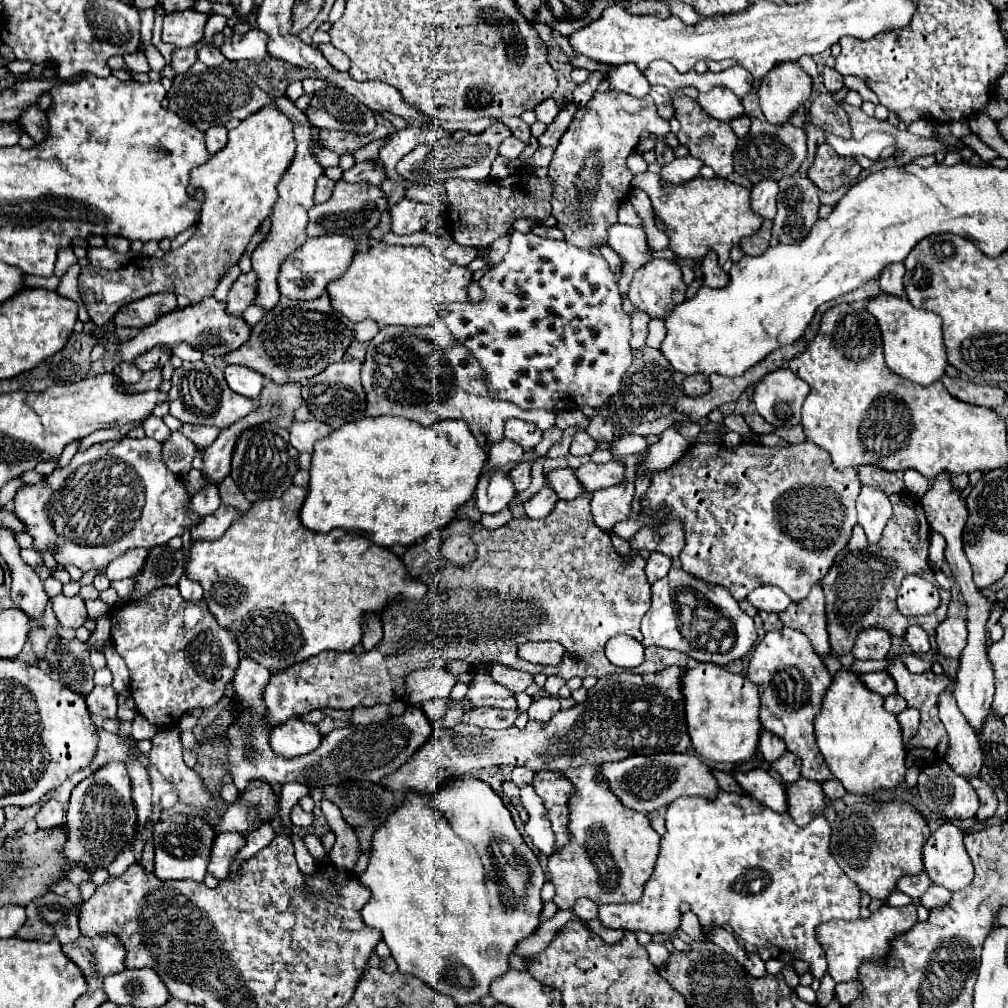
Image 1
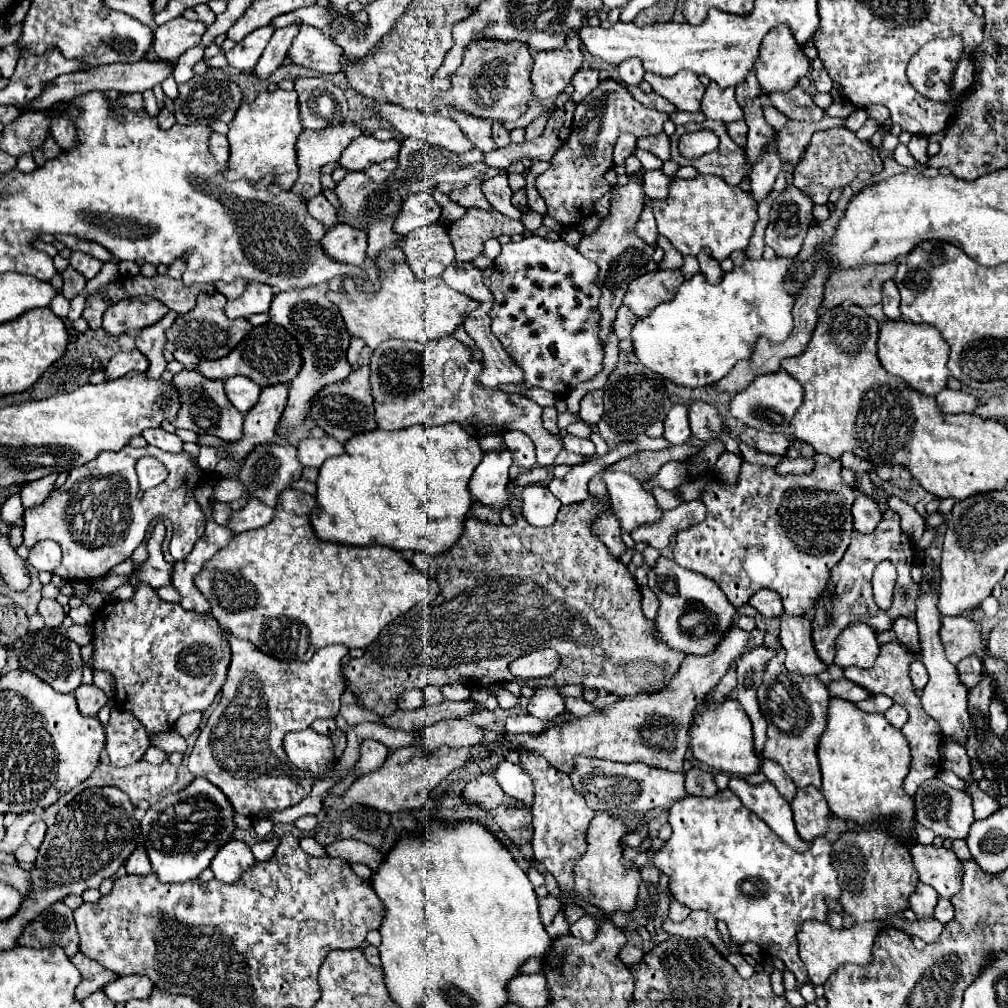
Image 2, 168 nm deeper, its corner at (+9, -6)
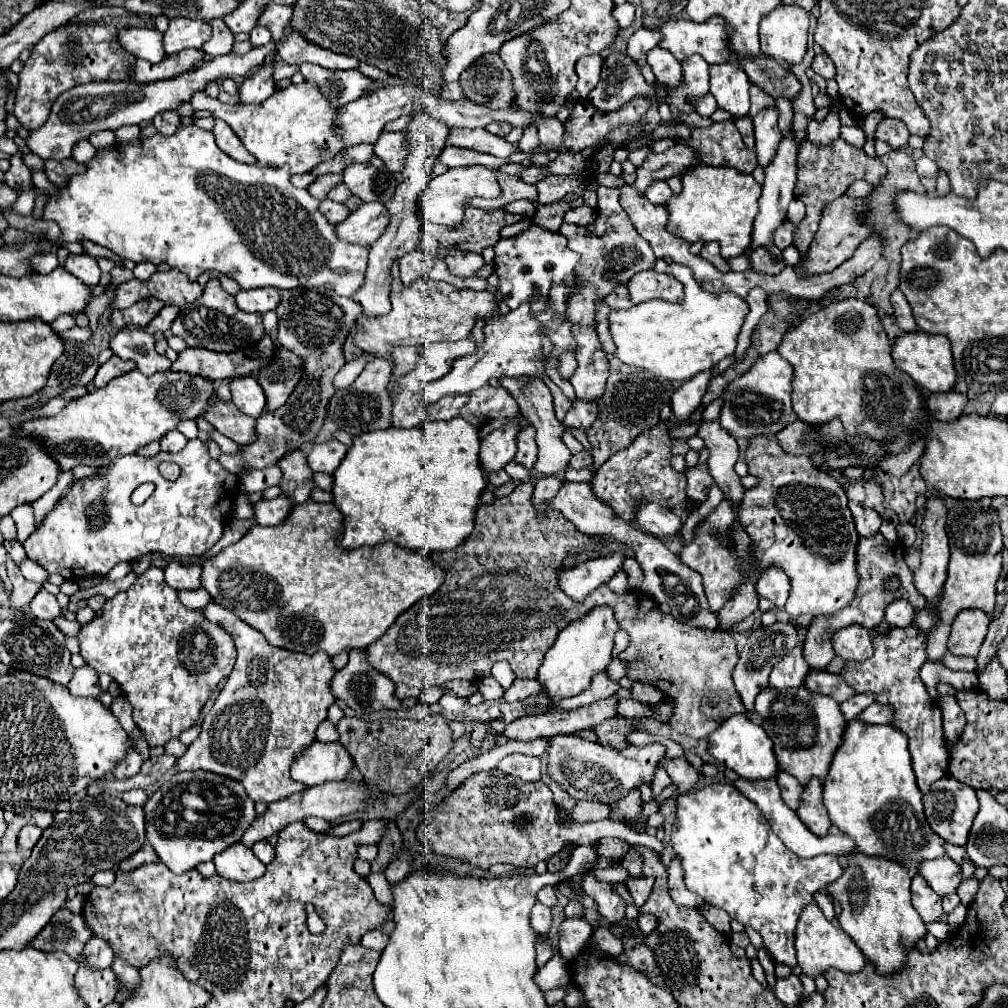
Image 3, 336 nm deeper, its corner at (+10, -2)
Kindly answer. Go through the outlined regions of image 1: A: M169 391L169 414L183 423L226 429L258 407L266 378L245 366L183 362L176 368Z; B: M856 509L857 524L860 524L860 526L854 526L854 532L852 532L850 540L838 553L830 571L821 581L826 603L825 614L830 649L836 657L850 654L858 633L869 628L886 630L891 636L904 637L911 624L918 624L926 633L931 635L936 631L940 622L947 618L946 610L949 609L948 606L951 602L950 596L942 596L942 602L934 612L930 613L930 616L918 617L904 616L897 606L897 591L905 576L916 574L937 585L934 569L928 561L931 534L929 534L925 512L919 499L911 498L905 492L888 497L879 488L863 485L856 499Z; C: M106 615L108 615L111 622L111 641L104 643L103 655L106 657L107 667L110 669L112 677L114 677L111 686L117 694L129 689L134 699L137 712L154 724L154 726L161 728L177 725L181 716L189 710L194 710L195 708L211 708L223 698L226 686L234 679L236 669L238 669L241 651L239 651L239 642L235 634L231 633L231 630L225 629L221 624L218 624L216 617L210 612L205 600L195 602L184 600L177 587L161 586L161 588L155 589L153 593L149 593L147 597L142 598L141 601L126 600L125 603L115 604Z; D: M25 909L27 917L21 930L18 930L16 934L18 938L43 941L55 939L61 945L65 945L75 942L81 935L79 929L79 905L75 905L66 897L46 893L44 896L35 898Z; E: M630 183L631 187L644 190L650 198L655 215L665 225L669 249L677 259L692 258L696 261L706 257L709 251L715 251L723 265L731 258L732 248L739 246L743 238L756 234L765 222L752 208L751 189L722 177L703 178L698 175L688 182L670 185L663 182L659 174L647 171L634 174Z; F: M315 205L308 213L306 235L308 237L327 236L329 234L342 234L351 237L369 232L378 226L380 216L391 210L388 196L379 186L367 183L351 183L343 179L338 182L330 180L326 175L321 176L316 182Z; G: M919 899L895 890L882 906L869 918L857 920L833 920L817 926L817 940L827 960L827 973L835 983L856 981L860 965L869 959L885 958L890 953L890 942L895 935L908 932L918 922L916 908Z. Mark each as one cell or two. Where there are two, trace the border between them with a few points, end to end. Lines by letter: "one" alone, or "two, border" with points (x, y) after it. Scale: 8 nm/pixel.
A: two, border (222, 365), (226, 384), (235, 393), (239, 393), (256, 402)
B: two, border (889, 497), (892, 515), (876, 541), (870, 542), (867, 539), (861, 525)
C: two, border (110, 641), (128, 670), (129, 688)
D: one
E: one
F: two, border (335, 182), (329, 198), (315, 204)
G: two, border (913, 899), (910, 903), (901, 906), (886, 903)

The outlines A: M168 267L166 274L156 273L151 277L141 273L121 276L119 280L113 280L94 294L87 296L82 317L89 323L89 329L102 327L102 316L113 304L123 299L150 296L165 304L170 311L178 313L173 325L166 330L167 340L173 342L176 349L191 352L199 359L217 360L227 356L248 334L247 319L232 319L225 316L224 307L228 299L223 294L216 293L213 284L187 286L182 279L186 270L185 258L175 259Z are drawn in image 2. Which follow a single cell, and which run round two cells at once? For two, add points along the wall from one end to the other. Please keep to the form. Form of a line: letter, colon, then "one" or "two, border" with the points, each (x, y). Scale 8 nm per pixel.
A: two, border (215, 293), (200, 293), (193, 302), (191, 309), (185, 313), (178, 314)

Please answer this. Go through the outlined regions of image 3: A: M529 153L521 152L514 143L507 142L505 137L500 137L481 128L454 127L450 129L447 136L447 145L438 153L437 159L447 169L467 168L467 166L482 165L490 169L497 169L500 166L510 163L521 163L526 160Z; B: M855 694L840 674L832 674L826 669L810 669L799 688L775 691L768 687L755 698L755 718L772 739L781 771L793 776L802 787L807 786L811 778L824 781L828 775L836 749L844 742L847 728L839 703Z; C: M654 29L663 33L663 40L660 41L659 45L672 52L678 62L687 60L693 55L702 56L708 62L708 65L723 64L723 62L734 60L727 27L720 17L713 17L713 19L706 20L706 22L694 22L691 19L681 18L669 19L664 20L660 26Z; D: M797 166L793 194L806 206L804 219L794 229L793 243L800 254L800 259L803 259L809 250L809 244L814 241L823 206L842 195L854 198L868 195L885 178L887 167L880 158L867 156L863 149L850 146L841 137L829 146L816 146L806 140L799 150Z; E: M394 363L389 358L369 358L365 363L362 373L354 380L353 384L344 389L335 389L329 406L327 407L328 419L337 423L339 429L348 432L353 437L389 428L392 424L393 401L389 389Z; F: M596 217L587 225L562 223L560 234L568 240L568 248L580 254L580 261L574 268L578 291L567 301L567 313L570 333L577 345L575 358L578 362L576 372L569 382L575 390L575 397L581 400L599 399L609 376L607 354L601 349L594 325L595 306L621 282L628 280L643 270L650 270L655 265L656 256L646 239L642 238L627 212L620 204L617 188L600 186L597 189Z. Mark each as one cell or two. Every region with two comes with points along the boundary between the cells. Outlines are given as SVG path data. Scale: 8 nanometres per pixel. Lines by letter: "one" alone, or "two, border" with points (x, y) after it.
A: two, border (447, 145), (455, 144), (475, 149), (498, 158), (508, 158), (519, 151)
B: two, border (803, 686), (810, 691), (827, 695), (839, 702)
C: one
D: two, border (874, 186), (863, 179), (856, 179), (844, 194)
E: one
F: one

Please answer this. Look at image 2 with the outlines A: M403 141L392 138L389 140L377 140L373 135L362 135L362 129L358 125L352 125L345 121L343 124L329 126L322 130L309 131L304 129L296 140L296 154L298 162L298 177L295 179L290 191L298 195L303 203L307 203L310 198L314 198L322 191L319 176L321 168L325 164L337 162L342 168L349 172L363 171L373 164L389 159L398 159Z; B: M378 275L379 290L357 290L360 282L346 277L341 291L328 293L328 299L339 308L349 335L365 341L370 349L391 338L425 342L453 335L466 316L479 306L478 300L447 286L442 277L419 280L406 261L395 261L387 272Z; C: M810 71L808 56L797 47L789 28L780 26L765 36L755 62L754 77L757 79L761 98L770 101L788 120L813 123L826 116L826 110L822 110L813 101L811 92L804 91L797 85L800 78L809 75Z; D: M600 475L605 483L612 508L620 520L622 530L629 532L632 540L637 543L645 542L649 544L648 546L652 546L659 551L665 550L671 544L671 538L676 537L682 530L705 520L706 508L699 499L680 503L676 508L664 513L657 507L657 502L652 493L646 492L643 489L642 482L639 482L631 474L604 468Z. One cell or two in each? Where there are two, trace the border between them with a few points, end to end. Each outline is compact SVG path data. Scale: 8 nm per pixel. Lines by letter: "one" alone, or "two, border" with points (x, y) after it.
A: two, border (361, 135), (356, 137), (340, 153), (338, 161)
B: one
C: two, border (796, 86), (788, 91), (773, 93), (766, 98)
D: two, border (664, 513), (654, 521), (639, 525), (630, 533)

